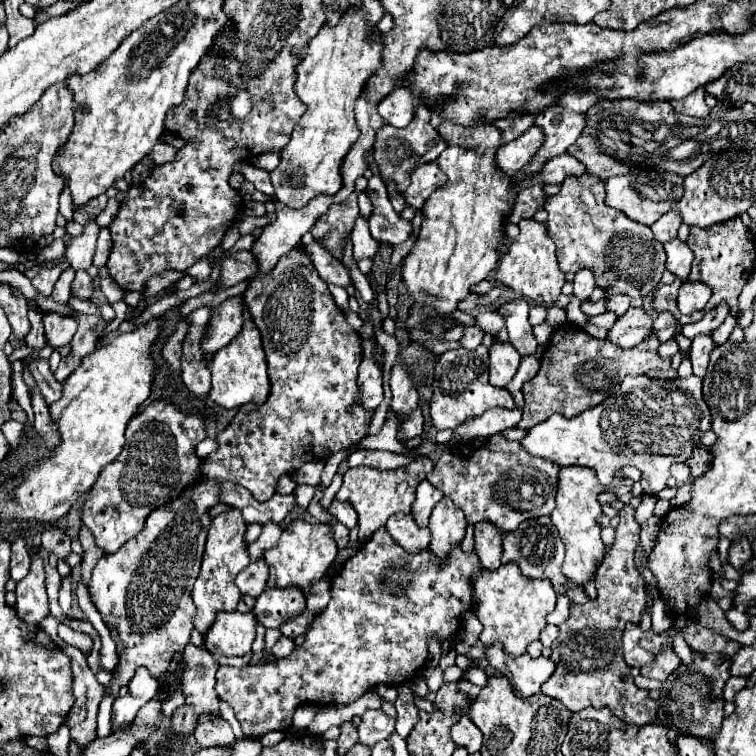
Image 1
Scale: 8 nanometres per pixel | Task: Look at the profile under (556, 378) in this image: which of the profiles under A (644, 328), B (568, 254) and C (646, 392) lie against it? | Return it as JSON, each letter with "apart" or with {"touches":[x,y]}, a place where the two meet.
{"A":{"touches":[625,347]},"B":"apart","C":{"touches":[591,407]}}

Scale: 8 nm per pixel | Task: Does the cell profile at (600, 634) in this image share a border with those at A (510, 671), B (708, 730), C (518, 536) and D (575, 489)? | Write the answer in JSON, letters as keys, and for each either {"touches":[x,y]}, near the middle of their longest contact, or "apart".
{"A":{"touches":[550,674]},"B":{"touches":[656,711]},"C":{"touches":[581,603]},"D":{"touches":[598,566]}}

